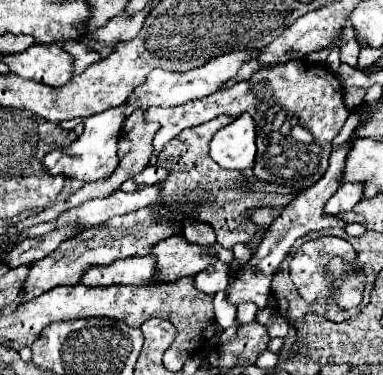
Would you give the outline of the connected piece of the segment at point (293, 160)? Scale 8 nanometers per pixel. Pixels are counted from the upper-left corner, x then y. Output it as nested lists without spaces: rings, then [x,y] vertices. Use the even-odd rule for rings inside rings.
[[[295,60],[285,66],[259,70],[249,80],[237,82],[229,90],[217,90],[207,98],[185,102],[181,106],[147,110],[145,120],[161,124],[153,140],[149,166],[157,164],[163,146],[181,130],[213,120],[221,114],[239,118],[239,114],[245,112],[255,120],[257,130],[257,158],[253,176],[263,182],[291,186],[295,190],[305,190],[323,178],[329,166],[331,142],[341,132],[349,116],[349,110],[343,104],[343,86],[337,76],[325,64]]]

